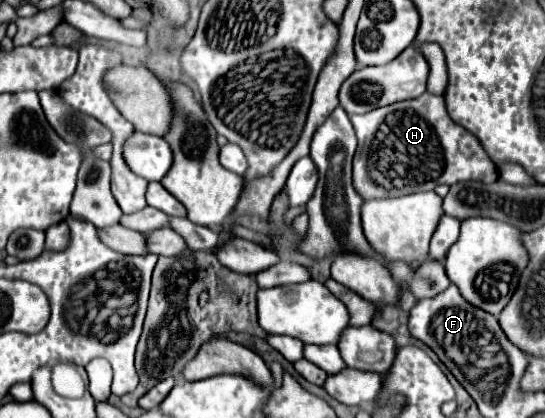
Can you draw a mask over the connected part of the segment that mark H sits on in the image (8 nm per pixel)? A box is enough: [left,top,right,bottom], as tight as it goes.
[350,92,498,200]

